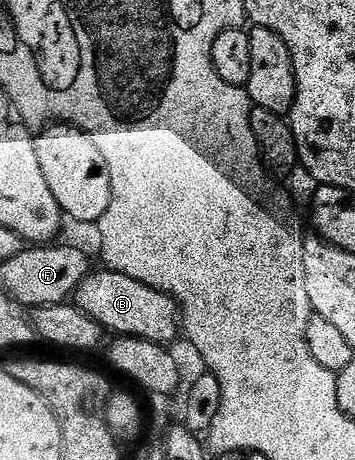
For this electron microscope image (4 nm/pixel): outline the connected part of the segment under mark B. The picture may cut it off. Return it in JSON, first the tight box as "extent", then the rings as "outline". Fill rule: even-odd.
{"extent":[75,268,179,343],"outline":[[[108,268],[100,269],[94,269],[79,284],[75,305],[106,331],[114,330],[114,335],[172,343],[172,338],[179,334],[177,301],[147,284],[139,284],[139,280],[131,280],[131,276],[123,276]]]}

